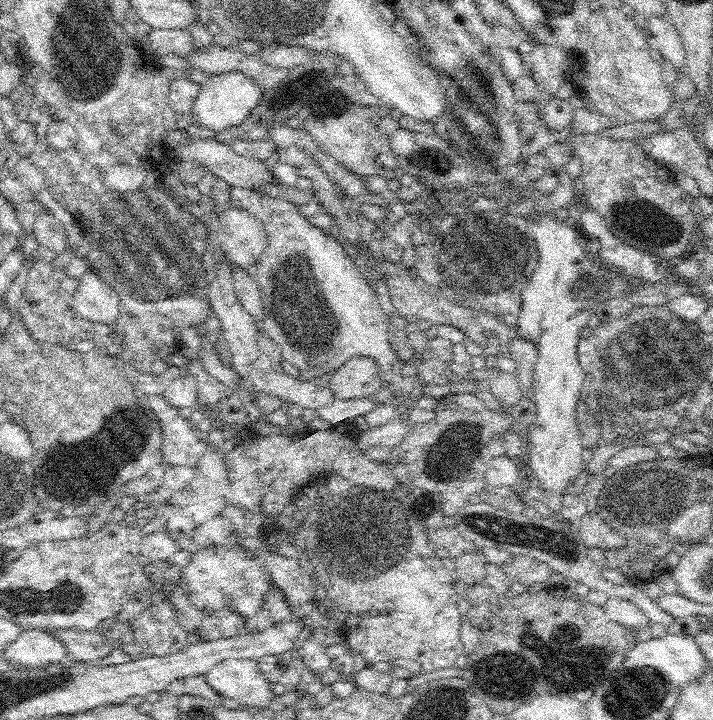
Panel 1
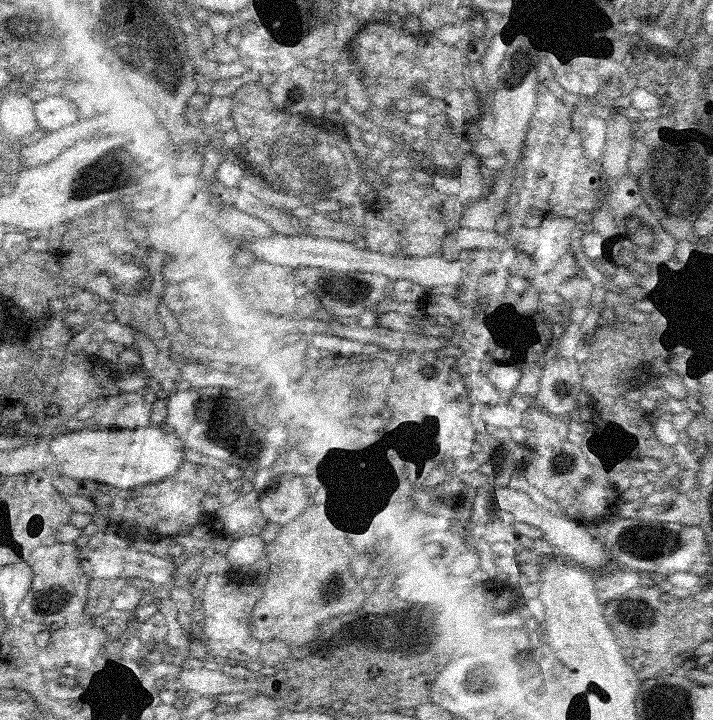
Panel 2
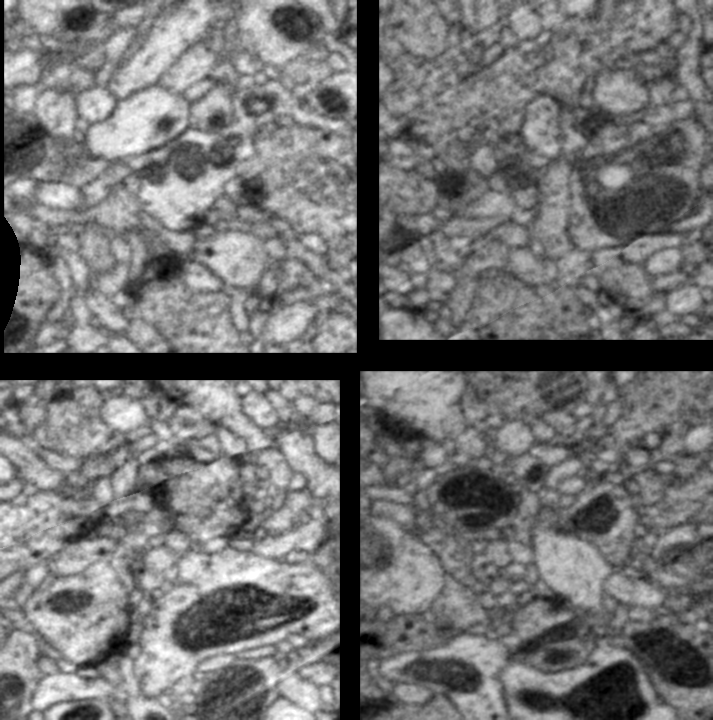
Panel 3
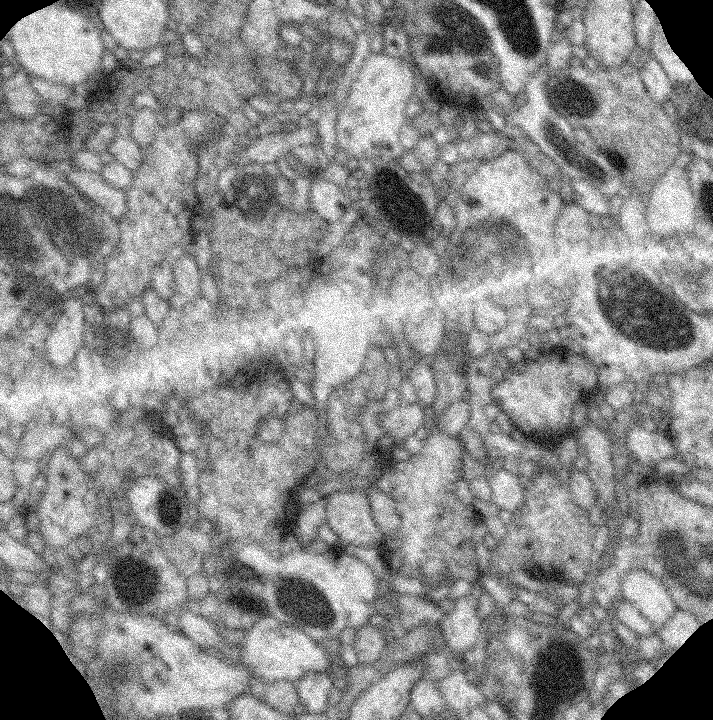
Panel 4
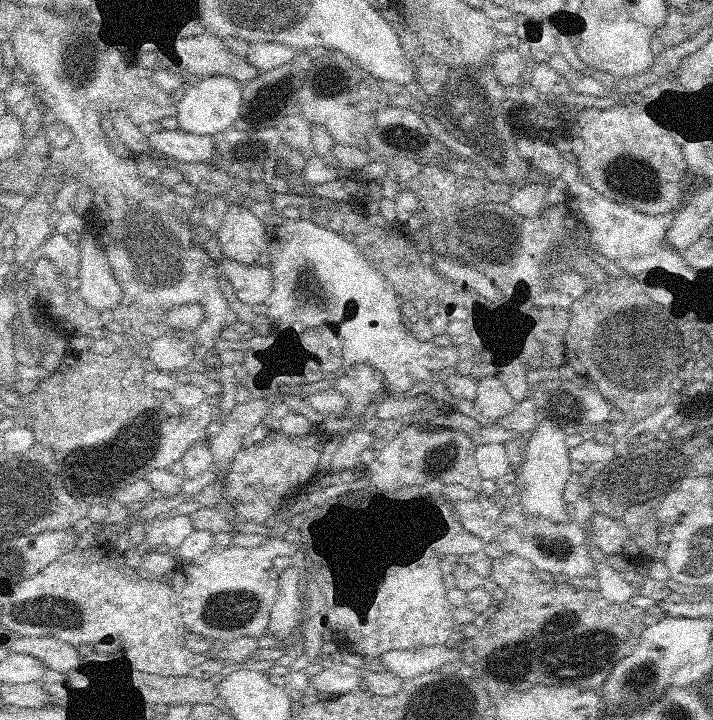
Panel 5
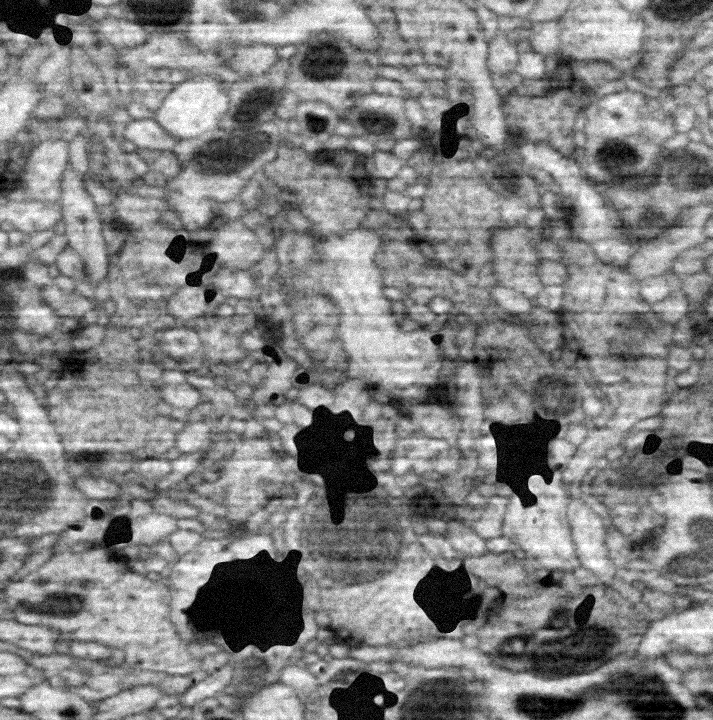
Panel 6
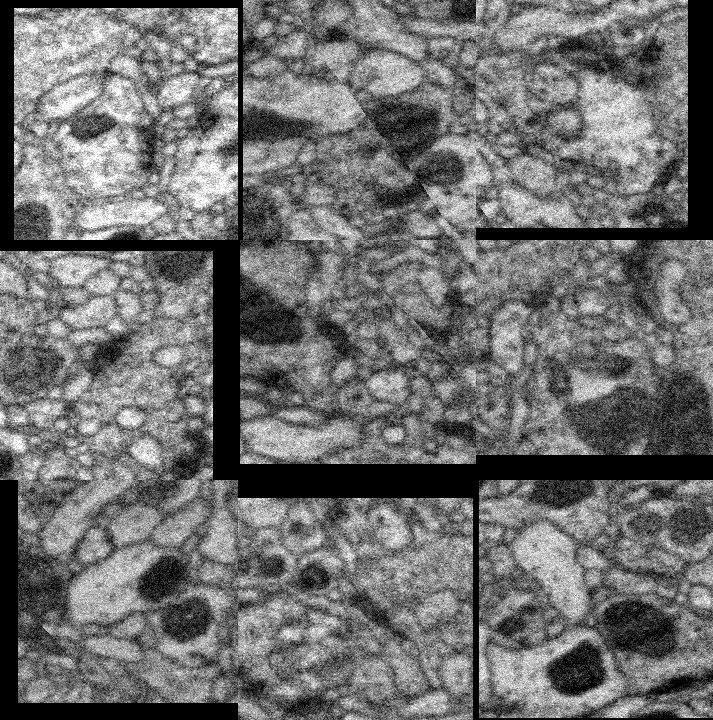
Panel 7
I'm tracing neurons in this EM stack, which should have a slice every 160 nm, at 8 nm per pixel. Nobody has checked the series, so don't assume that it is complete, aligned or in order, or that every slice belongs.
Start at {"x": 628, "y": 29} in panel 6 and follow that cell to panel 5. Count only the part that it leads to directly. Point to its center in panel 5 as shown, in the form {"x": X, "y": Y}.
{"x": 606, "y": 39}

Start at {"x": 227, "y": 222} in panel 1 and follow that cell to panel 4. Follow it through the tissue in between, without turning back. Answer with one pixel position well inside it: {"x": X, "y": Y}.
{"x": 348, "y": 514}

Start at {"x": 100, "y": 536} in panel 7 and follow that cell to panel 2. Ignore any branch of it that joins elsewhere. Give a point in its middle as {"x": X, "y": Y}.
{"x": 53, "y": 114}

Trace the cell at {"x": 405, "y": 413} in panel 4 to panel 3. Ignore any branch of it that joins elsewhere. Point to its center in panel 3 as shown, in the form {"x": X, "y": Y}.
{"x": 289, "y": 324}

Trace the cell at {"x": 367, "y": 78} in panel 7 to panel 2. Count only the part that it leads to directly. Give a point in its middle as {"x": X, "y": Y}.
{"x": 415, "y": 586}

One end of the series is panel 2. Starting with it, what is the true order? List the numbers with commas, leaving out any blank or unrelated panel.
2, 7, 3, 4, 6, 5, 1

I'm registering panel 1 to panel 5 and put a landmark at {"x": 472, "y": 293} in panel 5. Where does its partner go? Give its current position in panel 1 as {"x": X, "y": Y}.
{"x": 462, "y": 306}

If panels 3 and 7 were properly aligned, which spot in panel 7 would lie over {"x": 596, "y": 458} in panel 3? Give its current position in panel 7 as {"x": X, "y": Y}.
{"x": 67, "y": 448}

